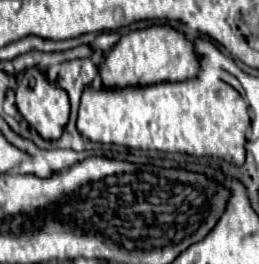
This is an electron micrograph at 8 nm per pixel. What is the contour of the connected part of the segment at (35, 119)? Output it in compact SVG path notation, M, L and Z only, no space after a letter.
M26 71L16 87L16 107L20 117L40 133L40 137L54 141L62 135L64 125L68 121L68 113L70 113L70 101L68 95L64 95L64 91L60 91L60 87L56 87L56 83L48 83L48 79L44 75L40 75L40 71Z

